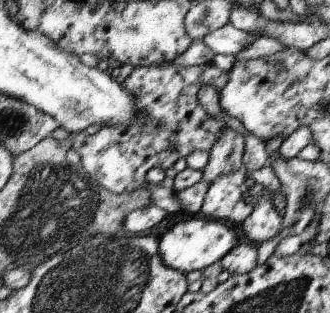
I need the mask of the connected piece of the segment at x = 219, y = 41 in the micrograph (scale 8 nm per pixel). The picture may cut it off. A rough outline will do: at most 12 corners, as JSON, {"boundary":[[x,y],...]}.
{"boundary":[[232,23],[208,33],[202,41],[216,55],[236,55],[254,43]]}

